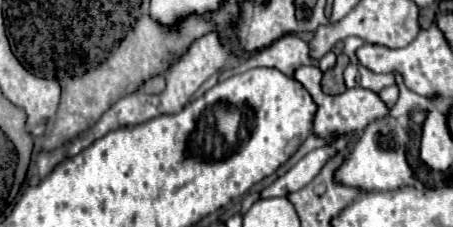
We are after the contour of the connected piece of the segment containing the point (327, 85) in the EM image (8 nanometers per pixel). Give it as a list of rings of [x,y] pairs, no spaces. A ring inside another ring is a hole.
[[[339,54],[337,56],[337,64],[323,74],[321,86],[323,86],[325,94],[341,94],[341,92],[347,90],[345,88],[345,80],[343,80],[343,70],[345,70],[347,64],[349,64],[349,56]]]

